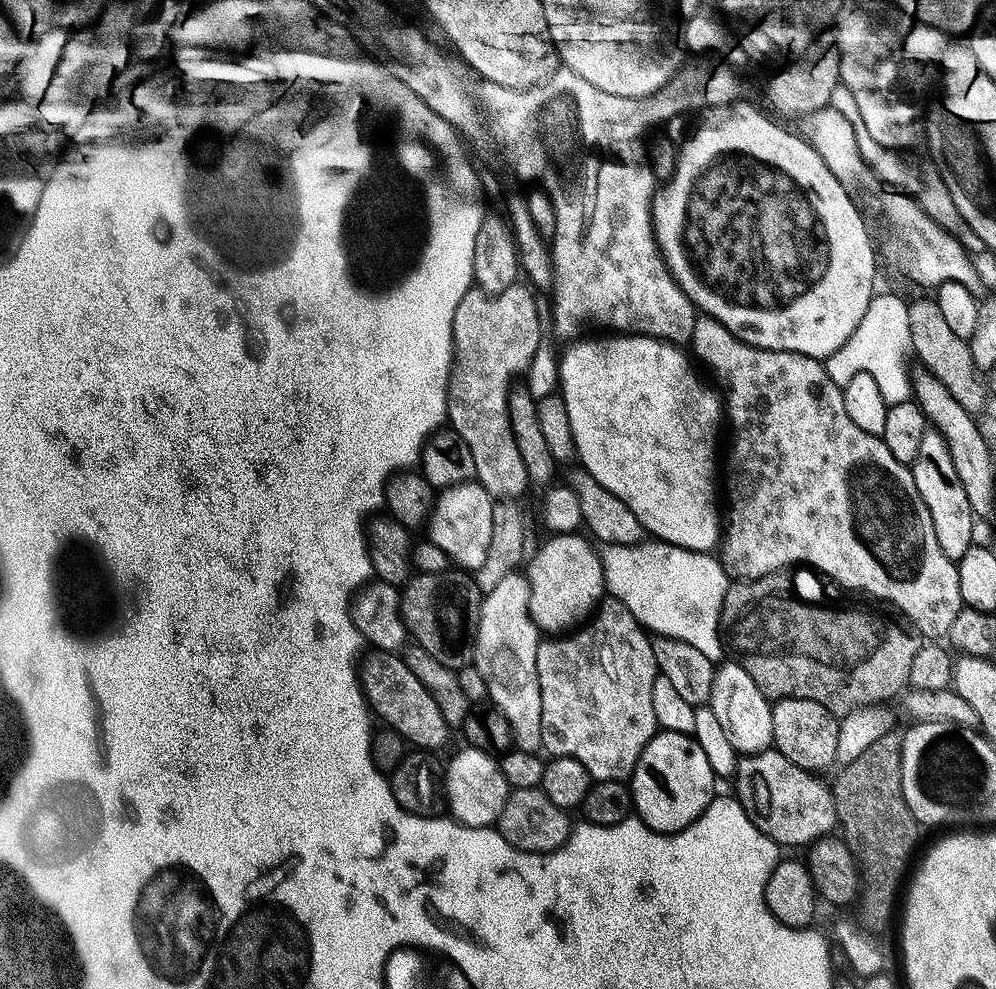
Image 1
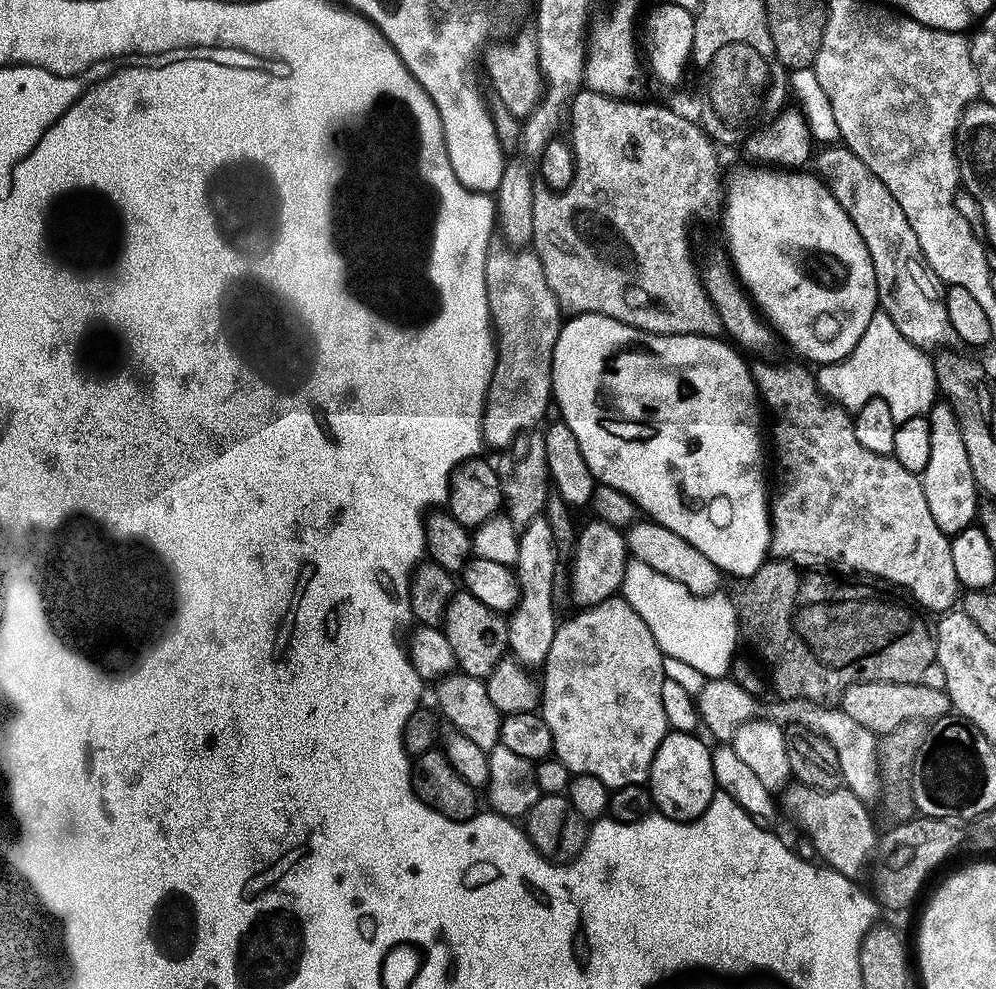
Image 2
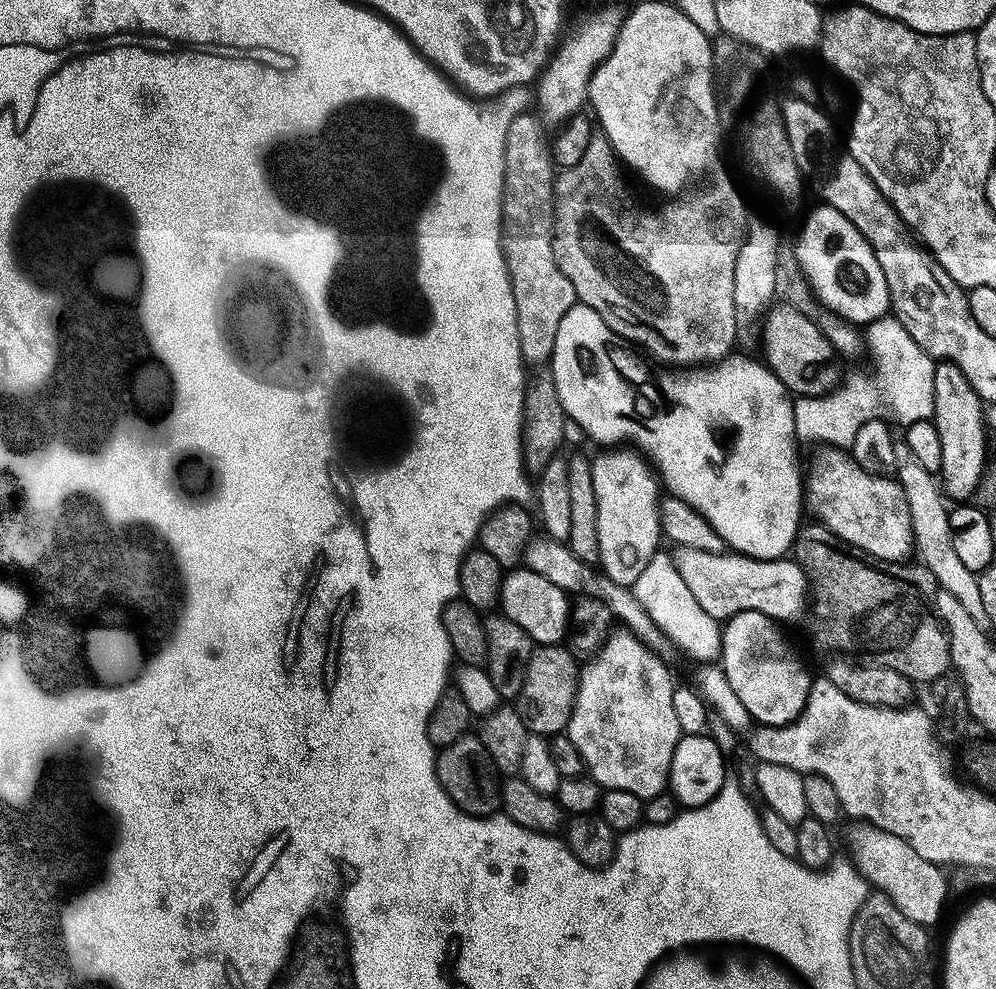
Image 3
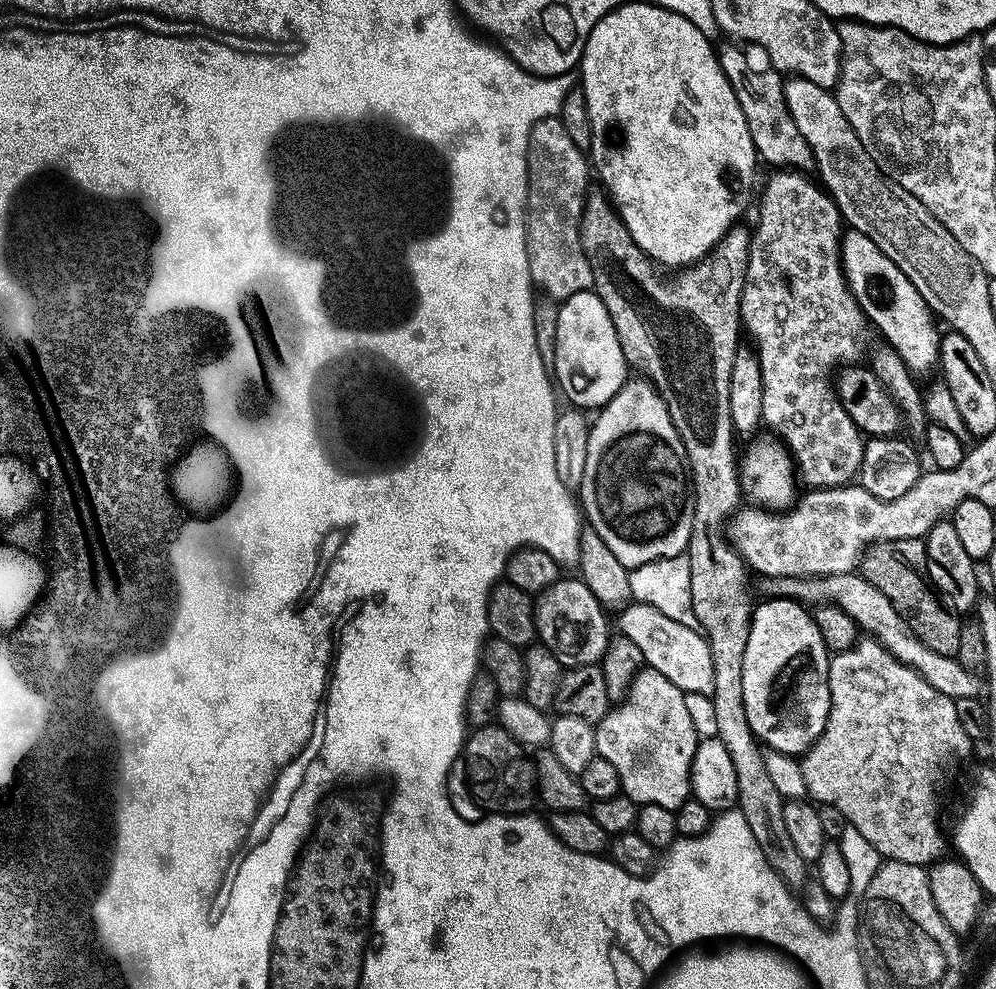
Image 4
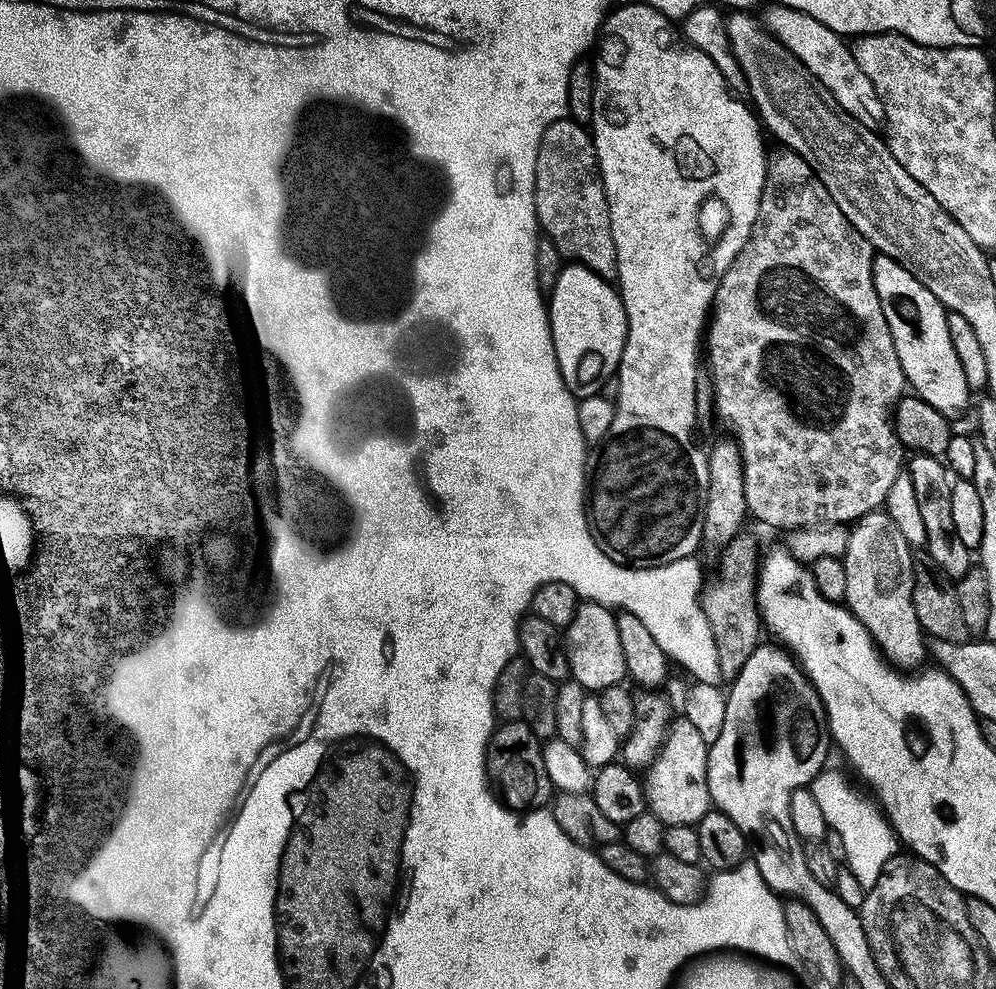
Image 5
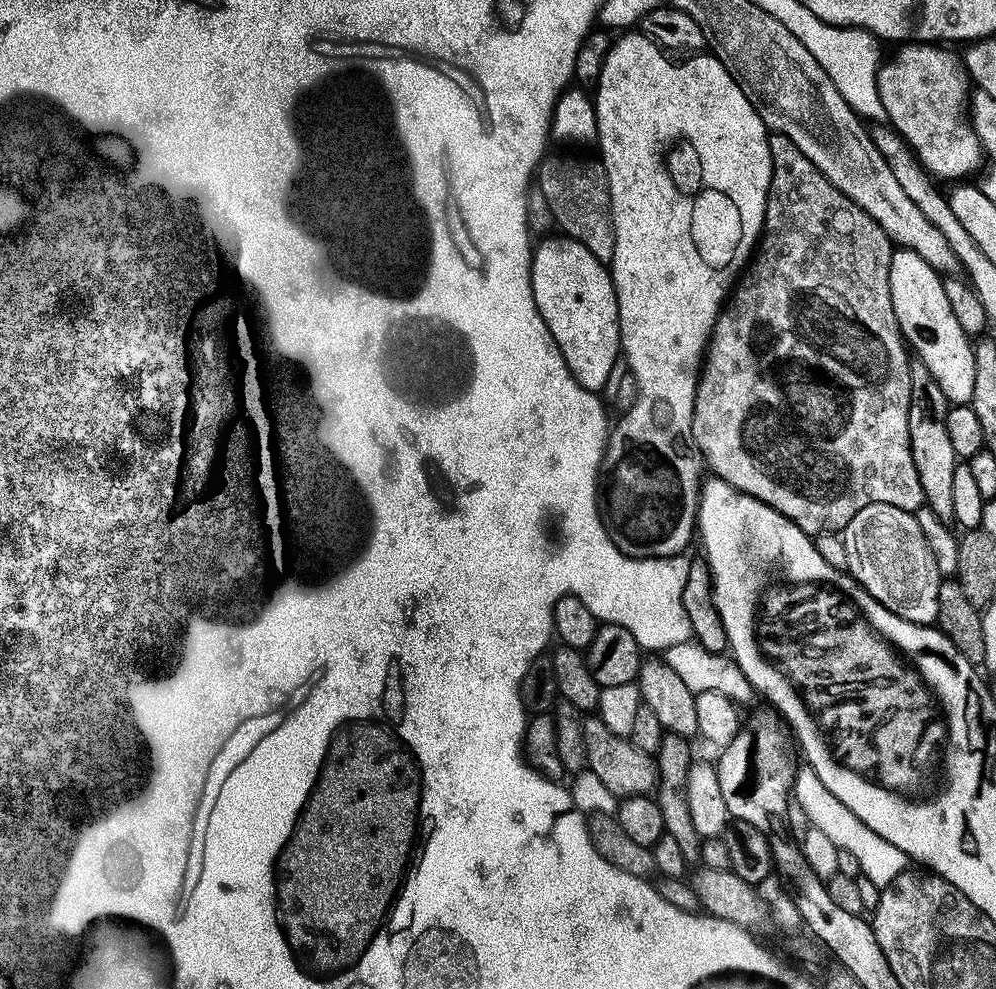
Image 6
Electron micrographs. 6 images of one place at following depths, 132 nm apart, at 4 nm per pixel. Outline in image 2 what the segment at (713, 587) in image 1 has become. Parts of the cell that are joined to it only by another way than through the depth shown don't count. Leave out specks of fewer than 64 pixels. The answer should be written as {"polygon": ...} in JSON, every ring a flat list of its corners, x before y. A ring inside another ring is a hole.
{"polygon":[[629,559,620,592,624,600,630,602,638,614,642,614,642,622,650,626,654,642,658,642,660,651,665,655,664,675,667,679,679,682,690,693,698,694,703,690,706,678,718,680,733,671,732,655,736,652,736,636,738,640,738,608,723,596,723,591,717,590,710,596,696,596,686,586,682,586,682,582,674,582,674,578,666,578,666,574,658,574,658,570,650,570,650,566]]}

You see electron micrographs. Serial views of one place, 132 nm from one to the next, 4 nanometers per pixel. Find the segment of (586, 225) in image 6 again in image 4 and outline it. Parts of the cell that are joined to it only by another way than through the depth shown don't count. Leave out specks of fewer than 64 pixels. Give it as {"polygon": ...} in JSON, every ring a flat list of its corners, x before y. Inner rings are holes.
{"polygon":[[559,116,542,118,530,130,526,205,528,265,533,285,555,302,589,291,594,285,594,272,580,242,584,198,590,191,588,172,590,176,589,157,566,134]]}

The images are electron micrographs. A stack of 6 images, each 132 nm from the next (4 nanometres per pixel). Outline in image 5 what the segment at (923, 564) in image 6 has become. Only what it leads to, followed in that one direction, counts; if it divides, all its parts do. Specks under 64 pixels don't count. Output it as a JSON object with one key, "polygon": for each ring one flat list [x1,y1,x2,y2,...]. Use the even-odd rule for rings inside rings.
{"polygon":[[868,512,851,525,842,553,846,570,847,607,863,624,876,641,881,653,893,665,920,664,926,660,926,636,916,616,913,594,918,587,916,568,912,565,913,545,902,538,887,512]]}

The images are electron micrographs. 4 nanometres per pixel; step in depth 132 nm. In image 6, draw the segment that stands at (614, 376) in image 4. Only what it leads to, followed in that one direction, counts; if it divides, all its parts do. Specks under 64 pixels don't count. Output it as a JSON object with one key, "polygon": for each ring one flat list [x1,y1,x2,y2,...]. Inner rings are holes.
{"polygon":[[563,234,541,239,532,253,532,297,558,350,562,350,562,358,566,358,566,366,570,366,574,378,584,388,599,393,600,388,608,384,608,375,616,364,616,356,618,360,621,355,616,288,612,284,612,273,606,267,605,261,594,258,594,254,590,254,590,250,582,246,582,242]]}

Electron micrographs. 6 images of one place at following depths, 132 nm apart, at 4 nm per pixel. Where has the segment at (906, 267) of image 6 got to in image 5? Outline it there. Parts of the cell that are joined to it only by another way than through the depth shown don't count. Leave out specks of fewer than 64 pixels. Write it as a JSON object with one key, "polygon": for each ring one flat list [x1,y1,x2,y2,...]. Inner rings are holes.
{"polygon":[[873,255,872,269,874,290,878,290,878,302,882,302,882,314,886,314,886,322,894,338,894,350,898,350,898,362,902,362,907,387,944,417,954,418,967,406,970,389,962,370,962,362,958,362,958,354,954,354,954,342,950,342,948,312,940,305,938,298,934,298,934,294,930,294,930,290,926,290,926,286,922,286,914,274,910,274,910,270,894,262,894,258]]}

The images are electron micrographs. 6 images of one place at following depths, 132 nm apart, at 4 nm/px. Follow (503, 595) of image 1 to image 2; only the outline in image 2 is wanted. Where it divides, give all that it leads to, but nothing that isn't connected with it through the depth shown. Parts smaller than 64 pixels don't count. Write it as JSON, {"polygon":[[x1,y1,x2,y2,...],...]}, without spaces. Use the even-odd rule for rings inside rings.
{"polygon":[[544,514,535,516,524,529,519,533,520,546,518,548,518,558,514,565,516,580,520,583,520,601,512,609,507,617,508,625,508,646,511,655,525,666,543,665,546,654,550,650,550,642,554,642,554,630,558,623,557,609,551,602,551,582,554,575,555,550,552,545,550,523]]}

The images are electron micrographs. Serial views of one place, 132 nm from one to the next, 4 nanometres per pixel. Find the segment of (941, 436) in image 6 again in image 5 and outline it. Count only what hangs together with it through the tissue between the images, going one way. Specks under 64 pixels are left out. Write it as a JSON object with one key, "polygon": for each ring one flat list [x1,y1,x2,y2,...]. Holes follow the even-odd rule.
{"polygon":[[916,454,907,461,906,472,914,482,914,494,918,494,918,510,922,514,922,522,926,525,926,551,929,558,946,575,954,578,964,577,974,566,974,552,958,539,954,527,954,517,950,507,953,481,948,480,950,472,945,461,935,456]]}

